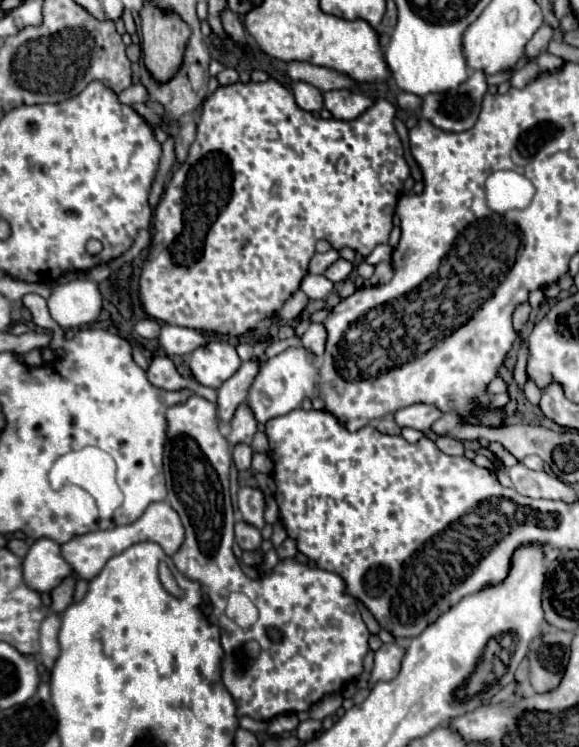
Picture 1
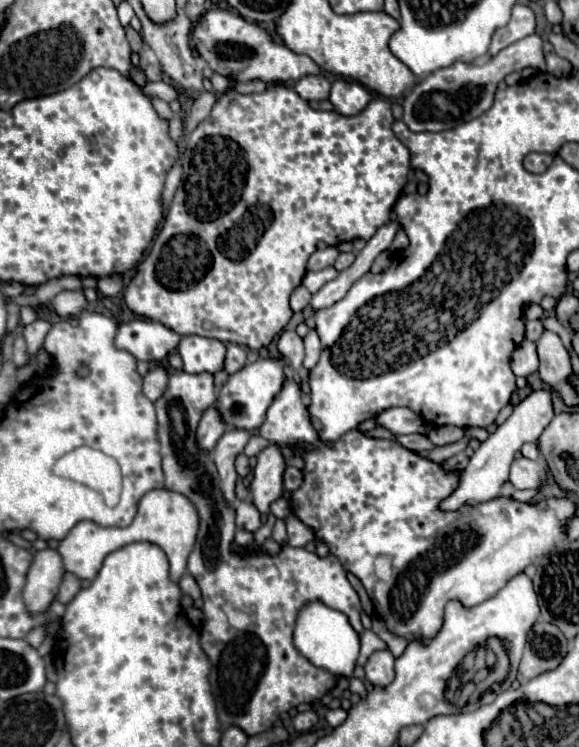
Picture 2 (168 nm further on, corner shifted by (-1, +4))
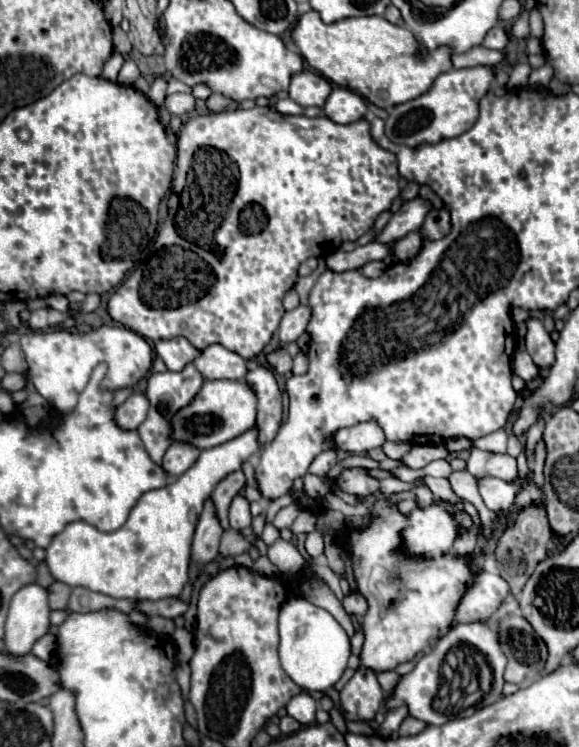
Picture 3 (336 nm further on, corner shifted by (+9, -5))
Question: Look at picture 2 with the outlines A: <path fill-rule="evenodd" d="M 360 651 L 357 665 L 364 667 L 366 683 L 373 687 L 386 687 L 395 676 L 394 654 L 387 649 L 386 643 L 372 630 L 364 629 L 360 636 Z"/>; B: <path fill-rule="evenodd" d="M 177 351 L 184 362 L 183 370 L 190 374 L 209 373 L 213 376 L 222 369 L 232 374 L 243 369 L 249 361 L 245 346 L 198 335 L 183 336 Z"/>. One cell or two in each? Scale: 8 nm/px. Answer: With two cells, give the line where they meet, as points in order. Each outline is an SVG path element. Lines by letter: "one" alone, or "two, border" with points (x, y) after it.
A: two, border (386, 648), (375, 650), (362, 665)
B: two, border (227, 343), (224, 356), (223, 369)

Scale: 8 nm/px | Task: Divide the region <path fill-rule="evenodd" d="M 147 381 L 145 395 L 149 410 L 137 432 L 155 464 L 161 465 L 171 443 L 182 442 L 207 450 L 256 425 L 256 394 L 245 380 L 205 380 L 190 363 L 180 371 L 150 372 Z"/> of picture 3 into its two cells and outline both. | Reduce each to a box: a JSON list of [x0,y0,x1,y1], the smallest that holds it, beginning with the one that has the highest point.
[[137,363,205,465],[170,380,256,450]]

